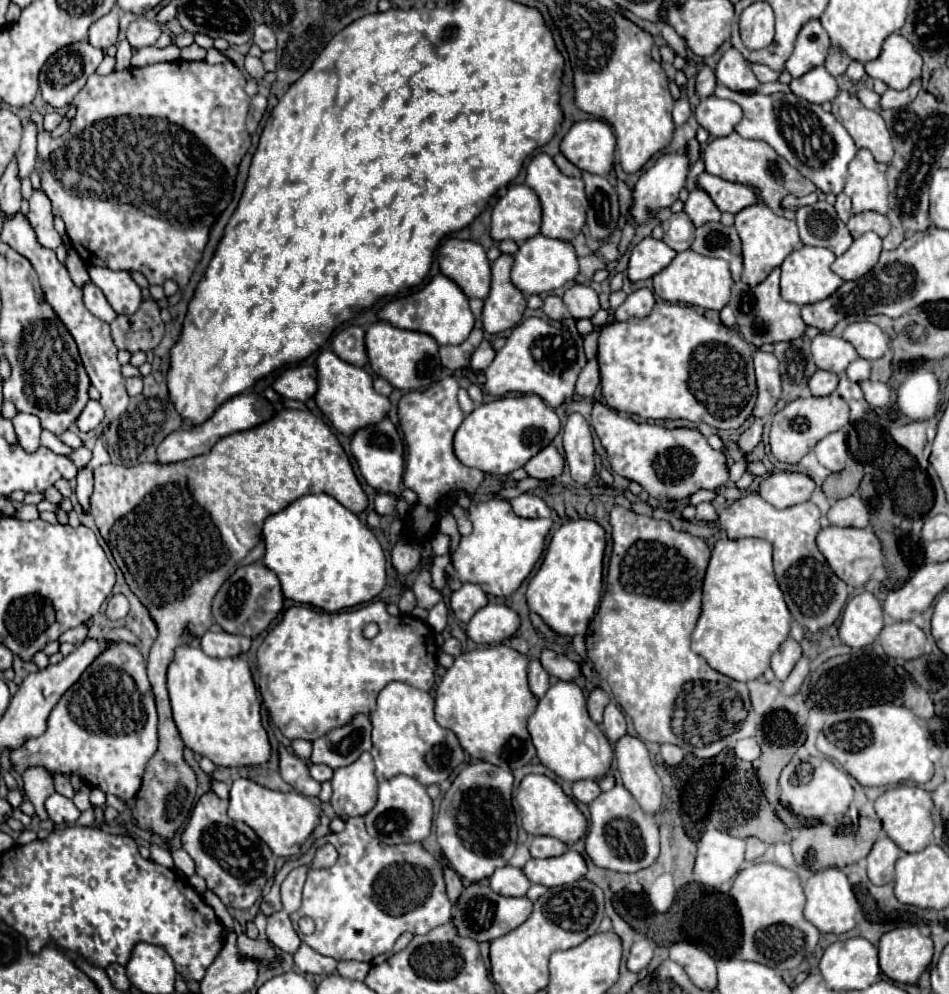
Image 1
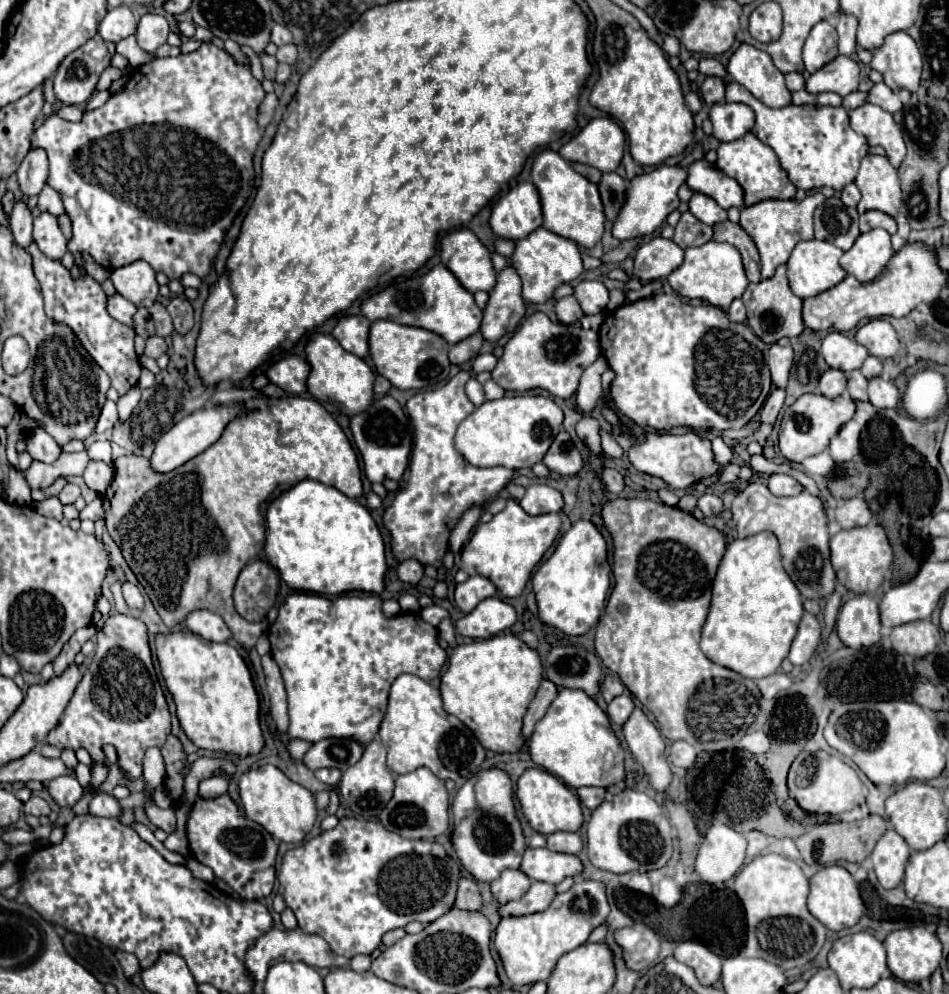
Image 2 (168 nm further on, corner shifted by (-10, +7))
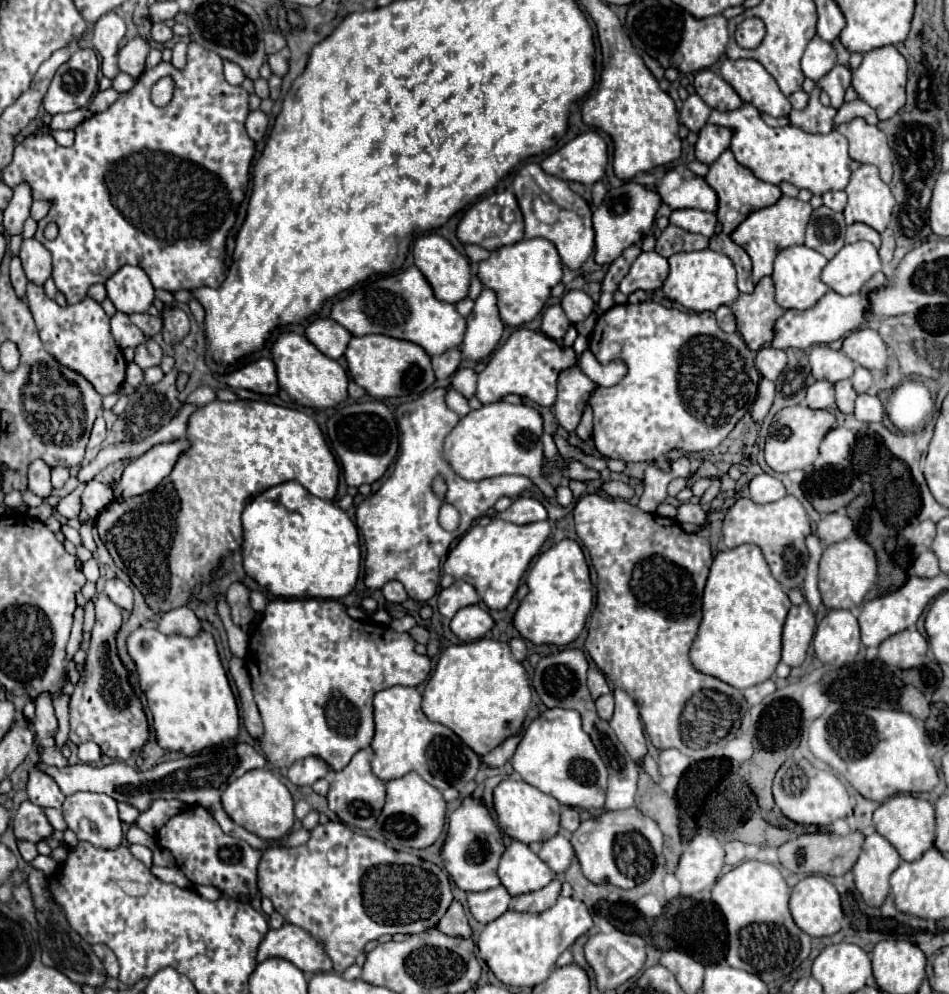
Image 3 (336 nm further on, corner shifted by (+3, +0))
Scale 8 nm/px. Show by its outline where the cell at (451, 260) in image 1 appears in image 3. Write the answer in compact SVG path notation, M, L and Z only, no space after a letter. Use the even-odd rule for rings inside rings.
M427 233L420 235L414 241L412 247L414 253L414 265L422 271L422 275L426 277L426 281L430 283L436 299L446 301L446 303L458 303L460 299L464 299L468 295L468 287L470 287L470 263L468 259L458 253L444 237L436 235L436 233Z

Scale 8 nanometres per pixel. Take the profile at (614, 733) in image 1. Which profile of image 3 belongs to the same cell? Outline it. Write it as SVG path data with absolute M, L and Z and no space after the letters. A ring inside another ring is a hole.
M612 693L600 695L600 697L596 699L596 709L598 709L598 715L600 715L602 719L610 721L610 715L612 715L612 711L614 711L614 697L612 697Z

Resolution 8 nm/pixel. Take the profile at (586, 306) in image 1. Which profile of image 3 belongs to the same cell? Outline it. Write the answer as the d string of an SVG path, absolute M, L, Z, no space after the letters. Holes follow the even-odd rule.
M566 291L562 297L562 309L572 323L580 323L592 313L594 301L584 291Z

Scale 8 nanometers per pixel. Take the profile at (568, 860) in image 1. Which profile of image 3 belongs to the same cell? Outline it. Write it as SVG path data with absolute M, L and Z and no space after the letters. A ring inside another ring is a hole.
M512 841L500 859L498 877L508 893L518 897L542 889L550 879L554 879L554 873L528 849L526 843Z

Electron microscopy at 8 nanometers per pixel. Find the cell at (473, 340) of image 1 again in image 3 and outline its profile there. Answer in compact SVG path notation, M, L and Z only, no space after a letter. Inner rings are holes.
M450 349L438 357L432 357L432 369L436 373L436 379L450 377L460 367L460 361L462 361L460 349Z

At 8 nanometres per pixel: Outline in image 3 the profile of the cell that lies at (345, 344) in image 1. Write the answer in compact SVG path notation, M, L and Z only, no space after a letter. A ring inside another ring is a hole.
M314 319L306 327L306 337L320 353L330 359L342 357L348 347L348 341L352 339L352 335L332 319Z

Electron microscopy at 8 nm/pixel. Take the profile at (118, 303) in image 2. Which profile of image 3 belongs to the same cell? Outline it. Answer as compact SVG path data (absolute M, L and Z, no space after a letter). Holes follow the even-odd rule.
M120 311L110 319L110 327L112 327L112 335L114 335L116 343L122 349L124 347L138 347L148 341L148 337L128 319L128 315L124 315Z

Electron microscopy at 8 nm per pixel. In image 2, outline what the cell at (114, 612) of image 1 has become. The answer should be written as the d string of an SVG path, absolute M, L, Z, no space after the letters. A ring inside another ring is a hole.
M131 582L123 584L123 598L125 598L125 602L131 610L141 610L143 608L143 596L141 596L141 592L135 584L131 584Z

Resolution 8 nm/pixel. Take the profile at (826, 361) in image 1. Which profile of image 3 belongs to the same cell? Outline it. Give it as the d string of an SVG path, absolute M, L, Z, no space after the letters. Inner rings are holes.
M818 345L810 353L810 369L814 379L836 383L836 381L852 377L854 361L848 359L842 351L834 351L826 345Z

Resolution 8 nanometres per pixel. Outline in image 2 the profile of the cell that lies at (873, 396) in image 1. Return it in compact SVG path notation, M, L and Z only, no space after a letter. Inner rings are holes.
M871 378L869 380L869 402L877 408L895 408L899 404L899 390L891 380Z

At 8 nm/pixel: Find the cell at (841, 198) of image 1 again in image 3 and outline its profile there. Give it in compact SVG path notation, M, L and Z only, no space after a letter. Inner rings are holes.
M826 191L822 195L822 201L832 211L844 211L844 207L846 207L846 193L844 191Z

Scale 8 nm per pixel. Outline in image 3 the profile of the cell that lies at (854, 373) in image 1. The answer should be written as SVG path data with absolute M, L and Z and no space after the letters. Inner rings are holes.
M856 367L856 371L854 371L854 375L852 375L850 381L852 381L856 393L866 393L870 389L870 385L872 385L872 375L864 367Z

